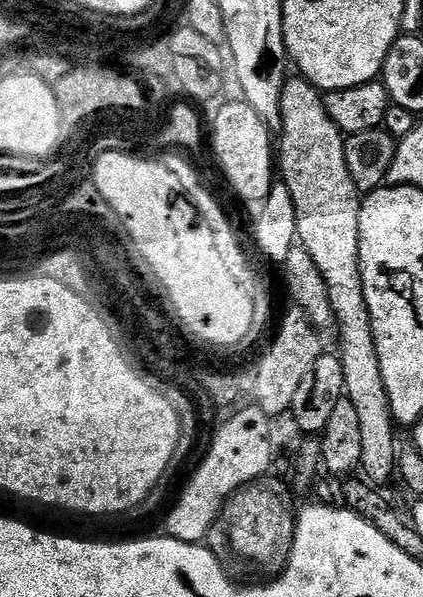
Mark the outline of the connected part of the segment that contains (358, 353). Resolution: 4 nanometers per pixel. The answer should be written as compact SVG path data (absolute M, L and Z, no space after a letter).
M302 77L288 78L281 89L281 121L279 122L281 130L279 135L279 147L277 143L277 171L281 176L281 181L289 189L289 193L293 197L293 209L297 213L297 239L303 248L309 253L309 257L313 257L313 265L317 265L317 269L321 269L321 277L325 277L325 285L329 289L329 305L333 305L333 313L335 314L335 322L337 324L337 332L339 331L339 348L337 354L341 365L345 369L345 389L347 390L345 398L351 402L353 409L357 409L357 417L361 424L361 461L359 466L362 474L366 476L372 484L381 485L390 475L394 476L397 471L397 442L395 443L395 431L397 432L397 424L391 417L391 406L389 405L389 393L385 393L385 381L381 381L381 365L377 361L377 345L373 337L373 325L369 317L369 309L365 301L365 289L363 288L363 278L361 277L361 265L359 264L359 205L361 202L361 192L353 185L353 177L349 177L349 165L345 165L345 149L343 148L343 140L345 138L342 131L336 127L335 122L329 117L329 113L323 104L323 95L318 87L314 87Z

